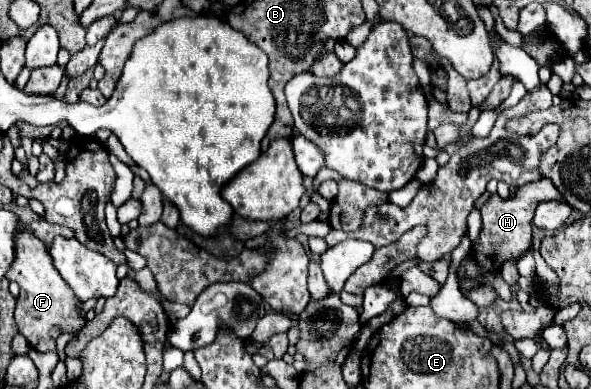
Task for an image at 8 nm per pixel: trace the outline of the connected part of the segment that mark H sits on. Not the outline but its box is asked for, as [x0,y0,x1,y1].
[472,179,564,275]

